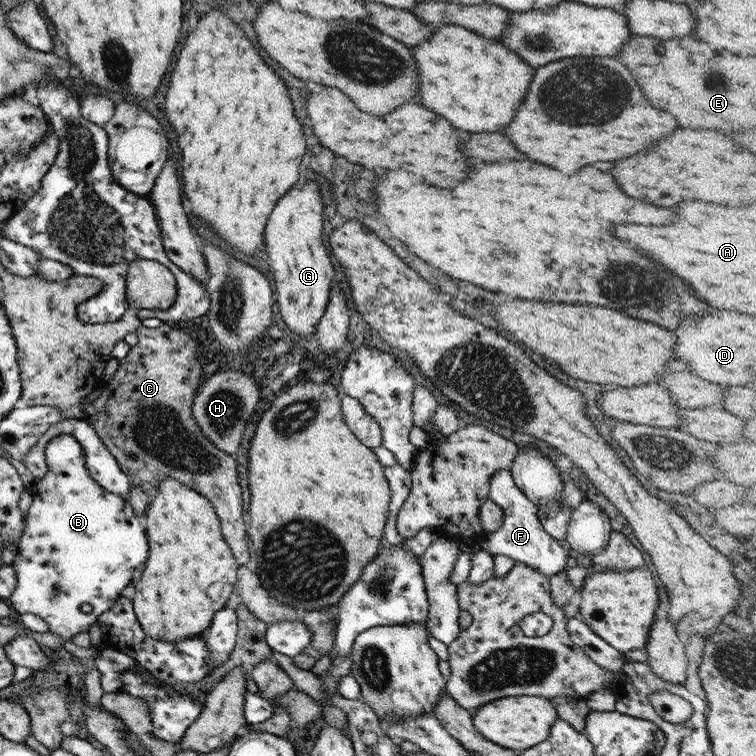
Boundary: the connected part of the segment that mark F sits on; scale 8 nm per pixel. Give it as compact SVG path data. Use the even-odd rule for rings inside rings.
M499 469L489 477L488 499L502 510L503 520L497 531L484 534L479 538L478 543L481 549L494 556L508 556L515 563L530 566L545 576L567 569L565 551L554 538L543 532L536 506L515 486L510 471Z

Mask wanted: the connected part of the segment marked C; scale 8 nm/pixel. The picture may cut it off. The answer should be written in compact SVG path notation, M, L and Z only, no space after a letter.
M164 322L155 328L139 326L135 329L137 340L129 347L125 358L118 359L117 370L109 382L103 383L103 390L83 408L81 417L94 428L106 449L118 462L119 468L128 476L131 485L135 485L149 494L163 478L175 479L187 485L192 491L205 495L213 507L213 514L219 520L223 540L232 550L237 565L249 562L249 552L245 545L246 531L243 525L243 506L241 488L237 485L235 466L239 460L219 450L201 432L191 412L194 394L201 385L202 368L195 360L195 342L183 332Z

